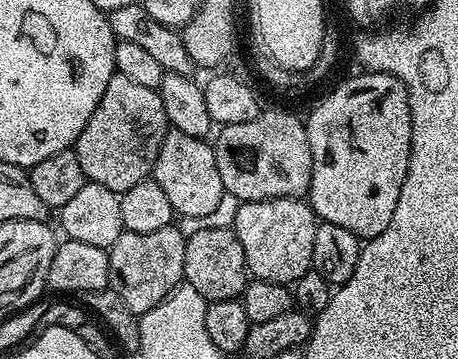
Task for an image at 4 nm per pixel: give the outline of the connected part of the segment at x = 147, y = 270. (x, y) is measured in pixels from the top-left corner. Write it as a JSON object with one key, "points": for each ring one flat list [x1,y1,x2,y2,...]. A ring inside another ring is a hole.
{"points":[[172,225,157,229,154,233,123,230,121,237,117,237,115,244,107,251,111,278,109,287,125,301,135,316,142,317,184,282,187,235,179,232,177,227]]}

